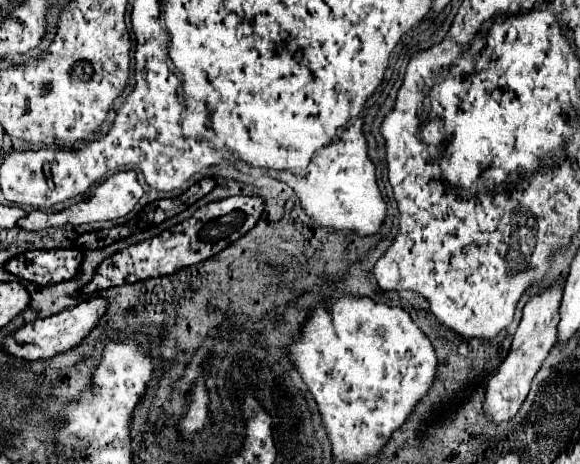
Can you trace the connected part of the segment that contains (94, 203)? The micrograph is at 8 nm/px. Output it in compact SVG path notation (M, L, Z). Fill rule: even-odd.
M123 171L123 173L115 173L111 177L107 177L97 189L93 189L91 197L65 209L59 213L45 213L45 211L31 211L25 219L21 219L17 225L21 229L27 231L43 231L47 227L61 227L61 225L83 225L83 223L93 223L93 221L105 221L105 219L119 219L125 217L135 205L137 201L143 197L143 189L137 181L137 173L135 171Z

